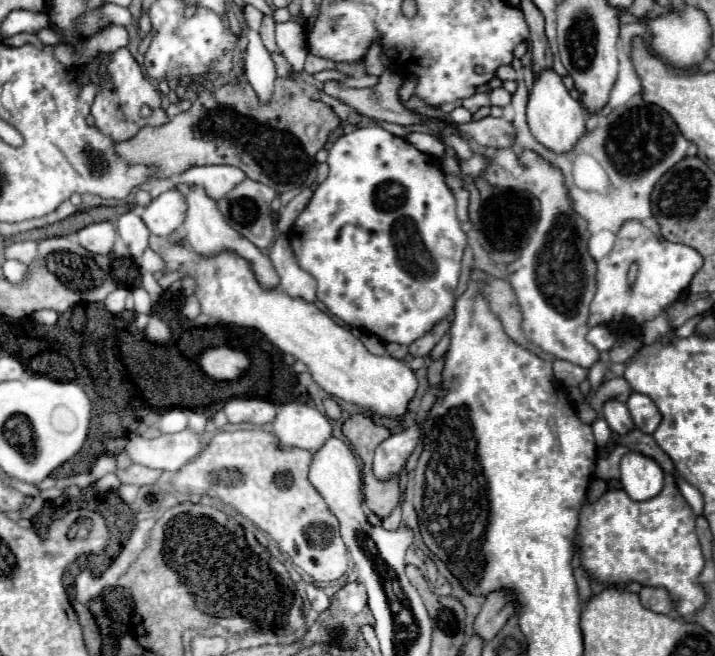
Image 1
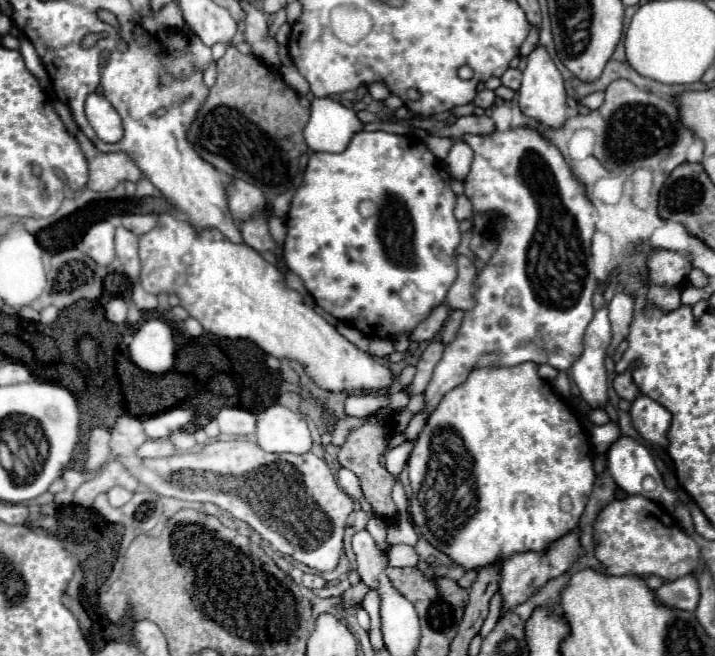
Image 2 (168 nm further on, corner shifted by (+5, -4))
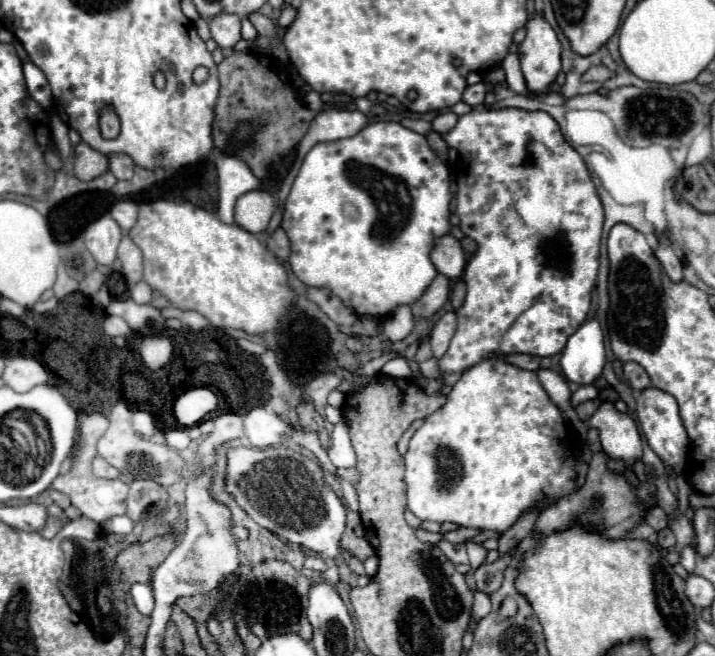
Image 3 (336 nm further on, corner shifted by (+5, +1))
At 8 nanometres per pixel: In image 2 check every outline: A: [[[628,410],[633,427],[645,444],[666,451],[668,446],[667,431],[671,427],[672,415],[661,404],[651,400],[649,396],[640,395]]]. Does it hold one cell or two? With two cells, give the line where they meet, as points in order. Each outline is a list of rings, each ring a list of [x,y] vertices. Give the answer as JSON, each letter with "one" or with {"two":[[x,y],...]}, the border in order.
{"A":"one"}

